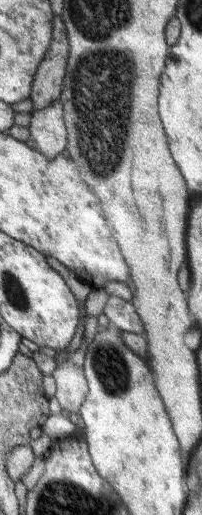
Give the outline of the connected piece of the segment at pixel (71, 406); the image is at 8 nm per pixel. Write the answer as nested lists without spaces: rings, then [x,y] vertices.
[[[65,361],[58,365],[51,373],[55,381],[55,398],[61,409],[78,413],[80,404],[87,394],[87,383],[83,374],[83,368],[74,366]]]

